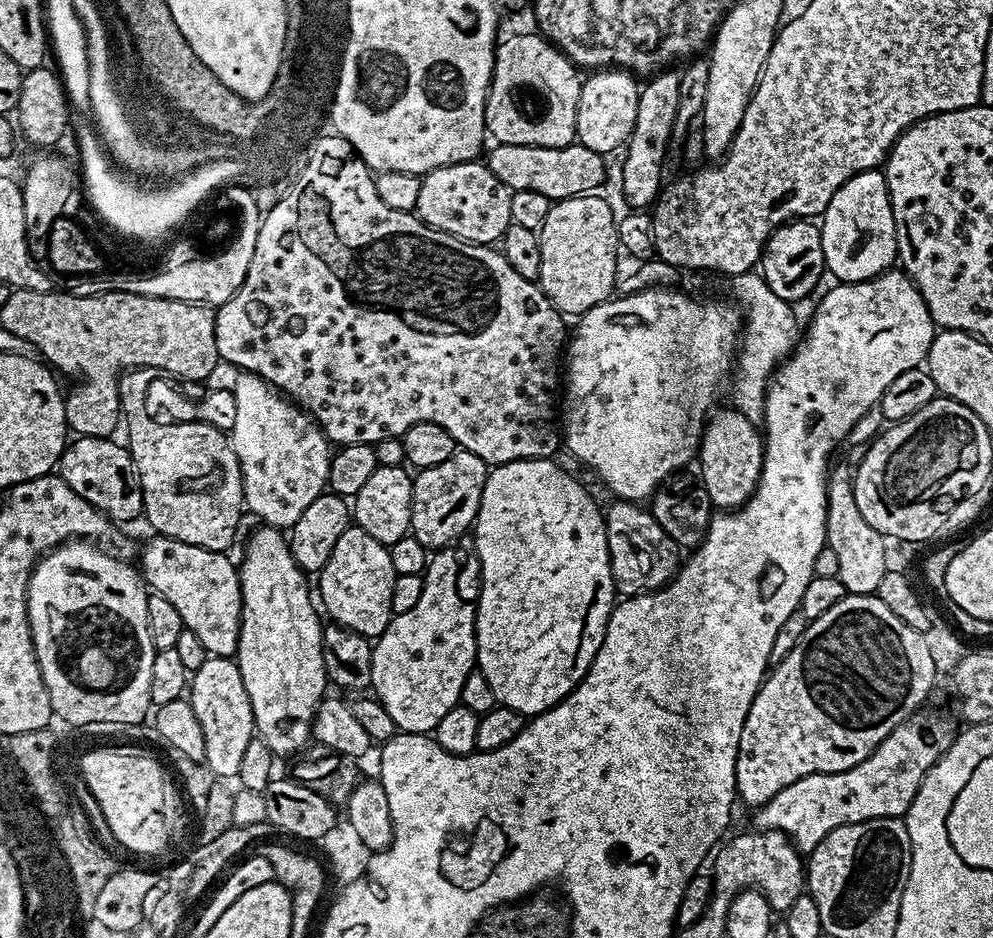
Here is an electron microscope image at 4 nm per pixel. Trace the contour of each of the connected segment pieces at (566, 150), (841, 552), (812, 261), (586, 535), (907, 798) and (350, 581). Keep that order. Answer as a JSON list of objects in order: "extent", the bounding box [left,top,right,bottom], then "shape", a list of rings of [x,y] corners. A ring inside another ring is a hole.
[{"extent":[486,142,605,202],"shape":[[[579,142],[557,148],[497,143],[493,143],[491,147],[487,149],[487,152],[489,151],[486,157],[488,169],[494,174],[494,178],[498,178],[513,192],[538,190],[538,194],[546,194],[548,200],[555,202],[595,193],[599,189],[596,187],[604,180],[605,157],[599,152],[582,146]]]},{"extent":[826,464,889,596],"shape":[[[840,464],[828,474],[828,509],[826,510],[826,547],[834,550],[838,557],[838,579],[842,582],[845,593],[853,596],[871,596],[878,590],[878,582],[889,572],[886,552],[889,545],[886,537],[866,518],[862,518],[862,510],[858,510],[858,502],[854,498],[854,476],[846,465]]]},{"extent":[758,218,826,302],"shape":[[[797,218],[774,229],[764,244],[764,251],[760,253],[758,268],[764,271],[763,283],[778,294],[778,298],[789,302],[806,299],[815,290],[820,275],[826,272],[820,224],[808,218]]]},{"extent":[474,458,618,718],"shape":[[[549,458],[543,460],[515,460],[514,462],[506,462],[505,464],[497,464],[489,471],[486,478],[486,486],[482,490],[482,502],[480,503],[480,509],[476,515],[476,523],[474,525],[474,533],[476,532],[476,552],[474,548],[474,556],[480,559],[480,597],[475,597],[474,603],[476,605],[476,662],[478,665],[478,671],[486,678],[486,682],[490,682],[490,690],[494,690],[497,701],[503,707],[510,710],[518,710],[526,718],[537,716],[540,712],[546,712],[548,709],[553,708],[559,700],[566,700],[571,692],[576,688],[576,685],[580,683],[581,678],[588,673],[590,666],[594,662],[594,658],[598,654],[598,646],[602,646],[602,638],[606,634],[606,626],[608,625],[608,619],[612,613],[614,605],[618,600],[618,593],[614,586],[614,578],[610,574],[610,550],[608,549],[608,539],[606,538],[606,526],[604,525],[604,512],[602,508],[592,501],[592,496],[589,489],[583,484],[579,484],[570,478],[569,475],[563,470],[558,470],[558,467],[554,466]]]},{"extent":[755,707,958,854],"shape":[[[921,707],[897,728],[890,730],[888,737],[866,759],[858,762],[858,766],[841,772],[815,772],[806,778],[798,778],[798,782],[786,786],[786,790],[778,790],[778,794],[774,794],[770,802],[755,809],[755,827],[765,832],[784,832],[801,854],[811,854],[818,842],[822,842],[822,838],[826,838],[830,830],[838,830],[838,826],[866,822],[870,818],[903,817],[914,802],[926,773],[938,762],[938,758],[942,758],[946,750],[950,750],[958,735],[955,719],[952,721],[940,708],[928,707]]]},{"extent":[318,526,397,638],"shape":[[[355,526],[348,527],[342,534],[342,538],[338,538],[338,542],[334,545],[334,550],[330,554],[330,562],[326,562],[324,569],[318,573],[318,580],[320,580],[318,600],[322,608],[322,603],[324,603],[325,609],[323,608],[323,611],[326,616],[326,611],[328,611],[327,619],[331,623],[340,624],[343,628],[349,628],[369,638],[375,638],[383,634],[393,617],[390,594],[394,594],[394,582],[397,577],[394,562],[390,562],[388,549],[389,545],[378,542],[378,538],[370,538],[370,534],[366,534],[366,530]]]}]

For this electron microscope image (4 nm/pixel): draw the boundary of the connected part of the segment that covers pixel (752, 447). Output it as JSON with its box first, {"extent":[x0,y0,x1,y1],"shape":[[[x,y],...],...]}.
{"extent":[698,408,764,510],"shape":[[[718,408],[707,417],[700,434],[698,480],[704,485],[706,494],[710,494],[713,509],[739,510],[752,497],[760,481],[764,465],[764,438],[761,429],[757,425],[755,428],[738,409]]]}

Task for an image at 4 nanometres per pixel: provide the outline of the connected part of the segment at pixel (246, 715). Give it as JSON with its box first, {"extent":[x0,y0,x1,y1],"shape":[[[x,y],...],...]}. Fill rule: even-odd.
{"extent":[190,656,256,778],"shape":[[[208,656],[202,666],[191,673],[190,699],[194,714],[198,714],[198,726],[202,726],[202,738],[206,742],[203,763],[216,778],[239,776],[242,753],[254,739],[256,723],[246,686],[242,682],[240,667],[235,659],[227,656]]]}

